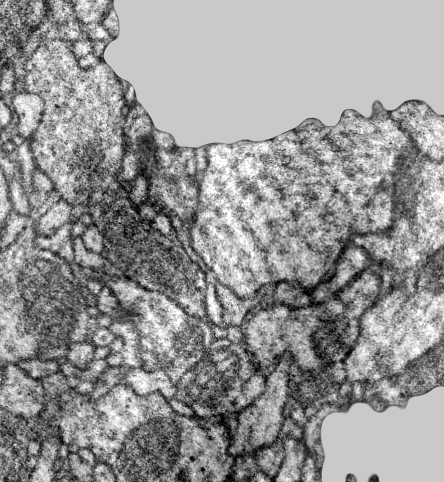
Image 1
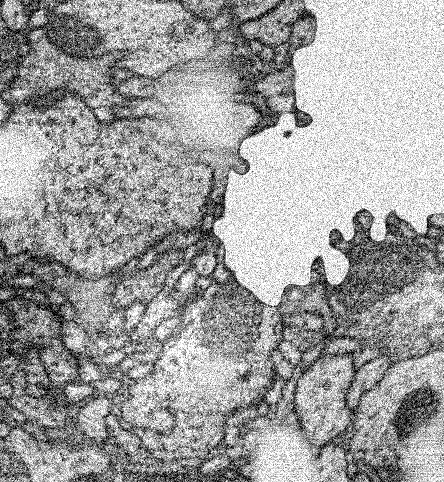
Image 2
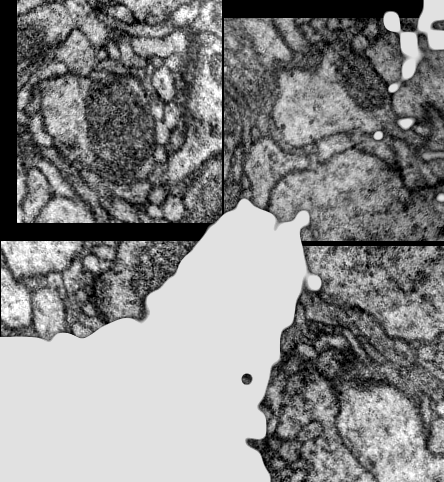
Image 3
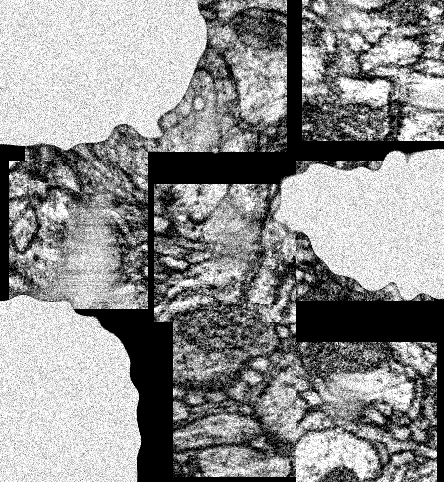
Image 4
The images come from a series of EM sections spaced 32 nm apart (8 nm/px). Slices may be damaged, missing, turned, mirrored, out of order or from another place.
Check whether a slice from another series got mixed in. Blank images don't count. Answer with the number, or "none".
none

